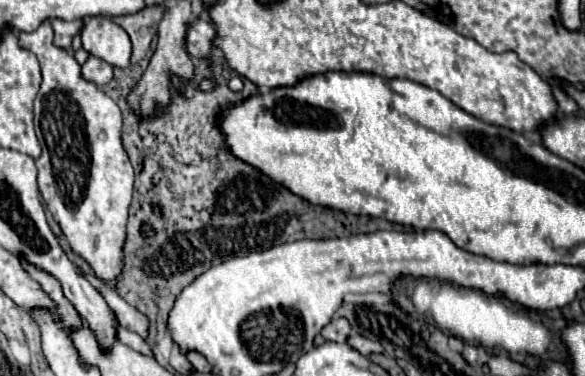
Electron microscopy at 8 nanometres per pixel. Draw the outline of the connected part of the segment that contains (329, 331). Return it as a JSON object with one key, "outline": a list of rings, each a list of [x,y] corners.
{"outline":[[[334,319],[322,329],[322,337],[334,343],[346,343],[350,335],[350,323],[346,319]]]}

